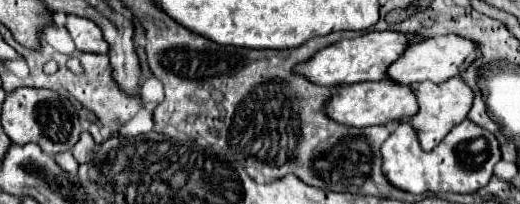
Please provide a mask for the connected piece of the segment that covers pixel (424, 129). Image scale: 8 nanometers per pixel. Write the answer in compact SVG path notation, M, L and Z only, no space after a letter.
M453 77L445 83L431 83L431 81L423 81L423 83L417 83L413 85L413 93L417 97L417 103L419 103L419 111L411 117L405 117L405 119L399 119L397 123L399 125L411 125L413 131L417 133L417 139L421 143L421 149L423 151L431 151L437 143L441 143L441 139L457 125L461 123L467 113L469 113L469 107L473 103L473 91L459 79L459 77Z

